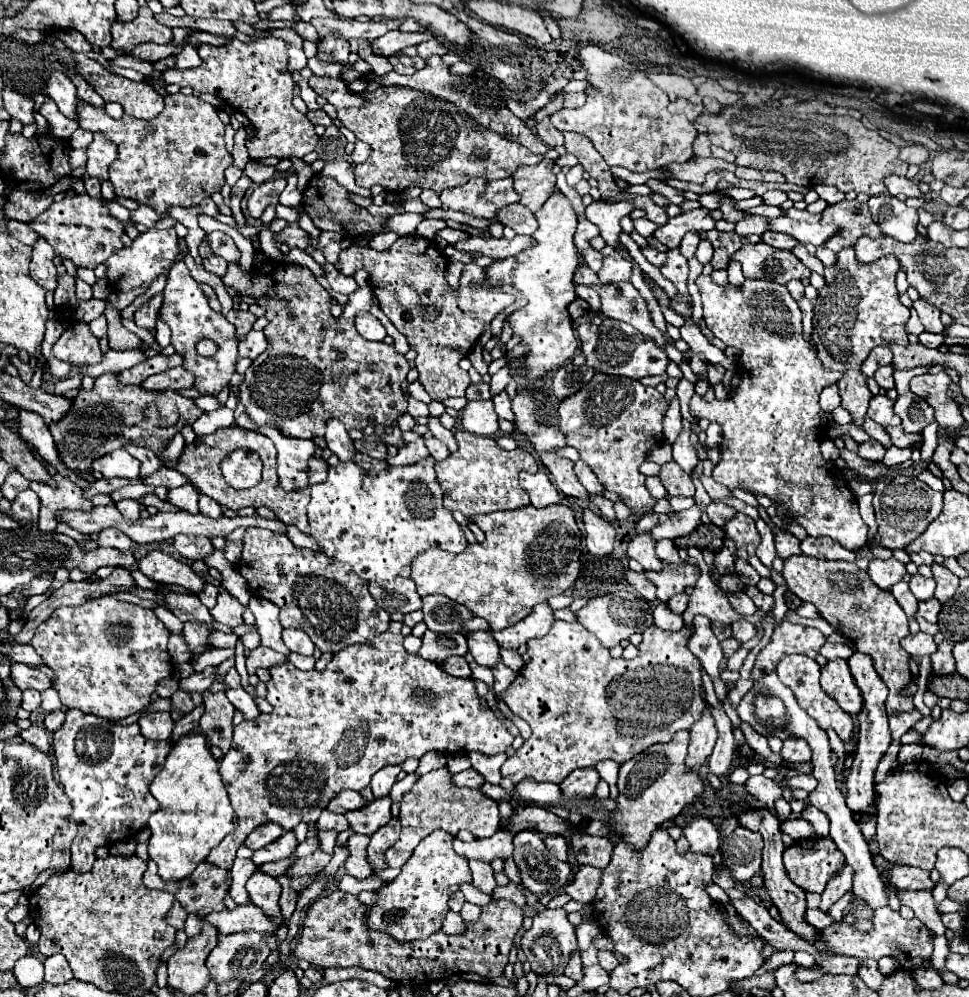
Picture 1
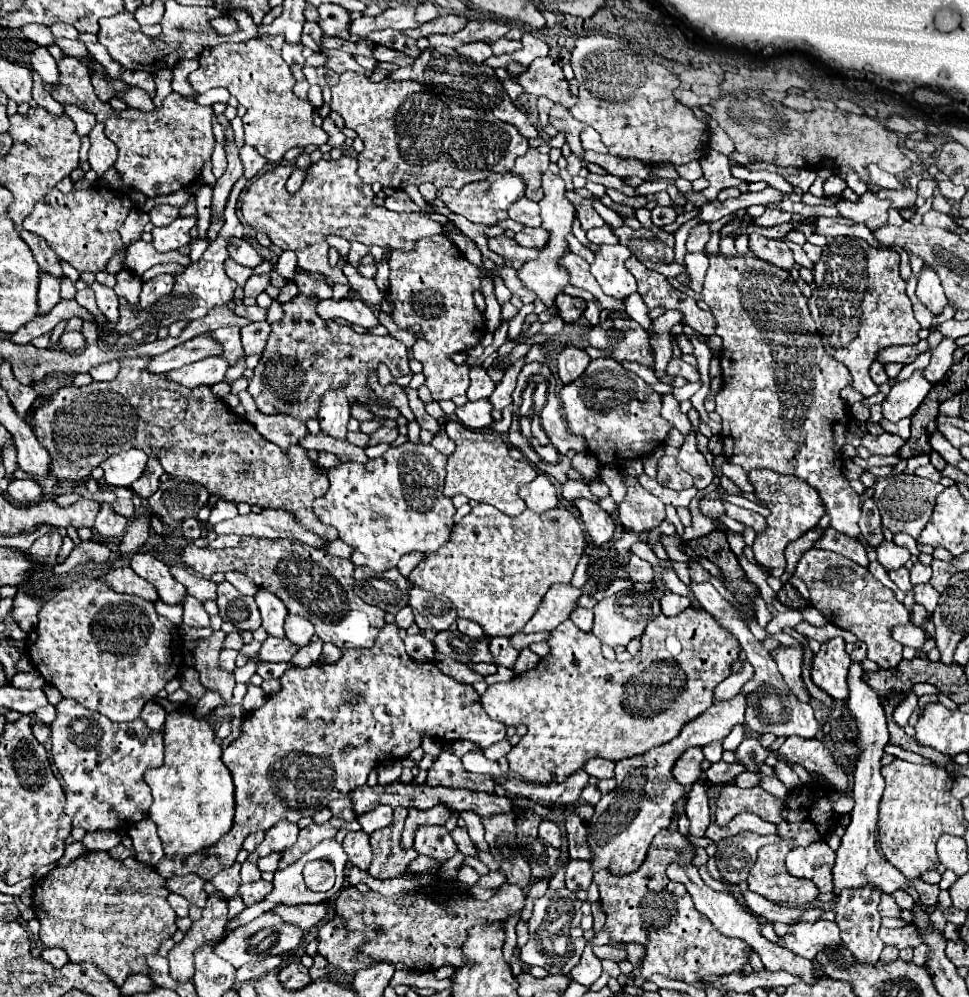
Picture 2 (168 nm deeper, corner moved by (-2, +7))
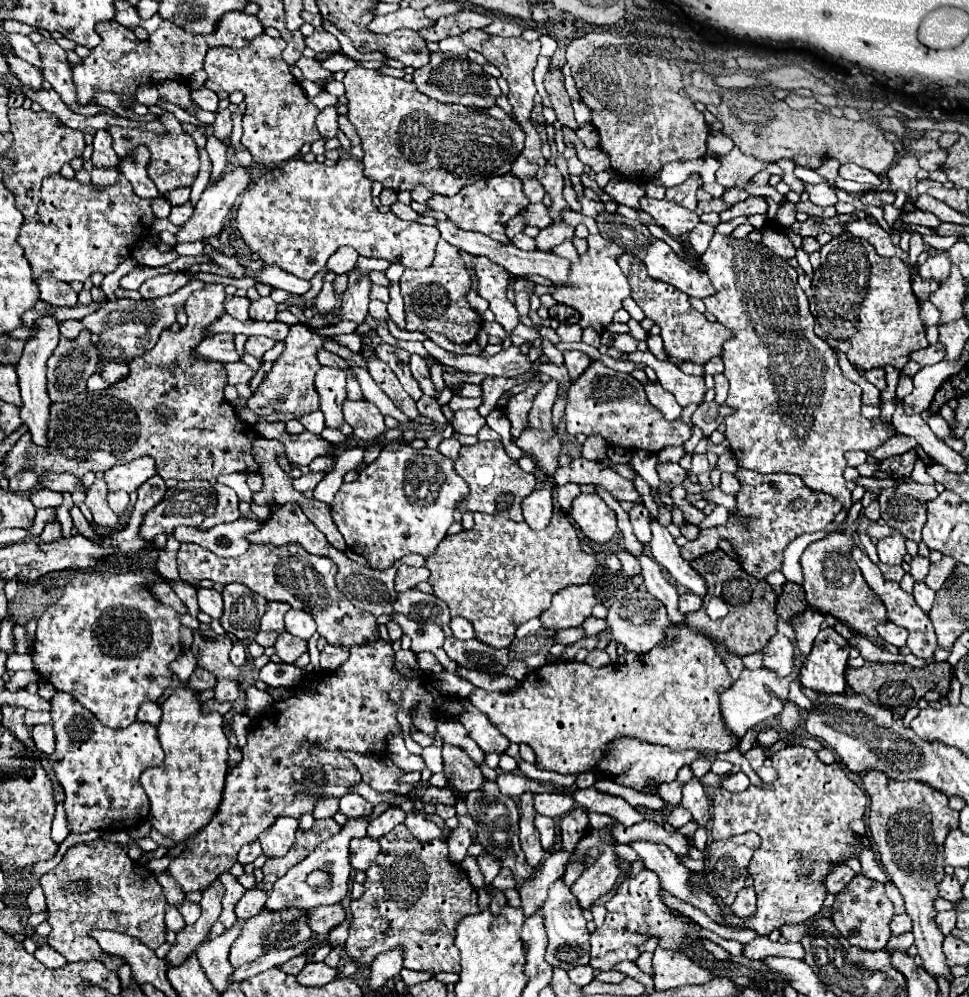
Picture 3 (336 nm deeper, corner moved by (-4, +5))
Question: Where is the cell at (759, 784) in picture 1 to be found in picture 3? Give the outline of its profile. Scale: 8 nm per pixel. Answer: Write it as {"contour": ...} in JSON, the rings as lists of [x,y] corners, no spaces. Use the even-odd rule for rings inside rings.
{"contour":[[[738,771],[736,775],[724,779],[724,781],[722,781],[722,787],[728,789],[728,791],[734,791],[734,793],[738,793],[738,791],[746,791],[746,789],[750,787],[750,779],[746,777],[746,773]]]}

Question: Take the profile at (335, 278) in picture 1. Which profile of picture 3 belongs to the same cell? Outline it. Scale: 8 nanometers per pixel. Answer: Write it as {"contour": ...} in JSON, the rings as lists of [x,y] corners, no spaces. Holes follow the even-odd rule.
{"contour":[[[298,157],[290,159],[244,191],[236,229],[244,243],[260,253],[262,261],[276,263],[300,279],[312,279],[318,271],[324,271],[330,255],[342,245],[352,245],[358,255],[380,257],[408,269],[430,267],[440,231],[434,225],[404,221],[394,213],[380,213],[372,203],[370,181],[362,171],[364,165],[358,159],[340,159],[332,167]]]}

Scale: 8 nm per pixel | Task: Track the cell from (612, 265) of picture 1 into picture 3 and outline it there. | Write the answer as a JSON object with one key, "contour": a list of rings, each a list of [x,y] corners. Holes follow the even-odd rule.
{"contour":[[[602,235],[588,237],[588,251],[580,257],[580,263],[572,265],[572,275],[564,287],[556,287],[552,293],[558,303],[574,307],[580,313],[580,327],[592,325],[598,331],[604,331],[608,323],[612,323],[612,315],[622,307],[622,301],[630,297],[632,289],[626,275],[620,271],[616,259],[624,253],[614,241],[604,239]]]}

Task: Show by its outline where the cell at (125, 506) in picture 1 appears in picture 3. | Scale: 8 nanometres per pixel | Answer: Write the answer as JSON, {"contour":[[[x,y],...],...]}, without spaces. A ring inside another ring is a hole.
{"contour":[[[116,491],[116,493],[108,493],[108,503],[110,503],[110,509],[116,513],[116,515],[126,515],[126,511],[128,511],[128,503],[130,503],[130,499],[128,499],[128,493],[124,493],[124,491]]]}

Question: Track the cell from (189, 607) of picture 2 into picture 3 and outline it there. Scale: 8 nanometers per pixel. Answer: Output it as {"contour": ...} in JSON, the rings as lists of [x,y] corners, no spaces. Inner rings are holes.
{"contour":[[[174,583],[172,585],[172,589],[174,589],[174,593],[180,597],[180,601],[188,607],[188,615],[192,615],[192,617],[198,617],[198,613],[200,613],[200,607],[198,607],[198,603],[196,603],[196,587],[194,585],[188,585],[188,583]]]}

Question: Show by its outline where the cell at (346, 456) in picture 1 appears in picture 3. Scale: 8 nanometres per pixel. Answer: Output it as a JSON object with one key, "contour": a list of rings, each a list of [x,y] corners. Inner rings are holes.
{"contour":[[[320,367],[316,373],[316,391],[320,395],[320,411],[324,413],[326,427],[340,429],[346,421],[342,403],[346,401],[346,373],[338,367]]]}

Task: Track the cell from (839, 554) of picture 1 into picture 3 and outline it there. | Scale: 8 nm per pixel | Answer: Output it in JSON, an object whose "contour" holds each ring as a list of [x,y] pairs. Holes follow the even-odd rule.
{"contour":[[[852,547],[852,557],[854,561],[858,563],[858,567],[862,569],[862,575],[864,579],[868,581],[868,585],[874,589],[874,593],[882,599],[882,603],[886,605],[886,615],[888,615],[888,621],[892,621],[894,625],[900,625],[904,629],[908,629],[908,647],[910,651],[916,655],[916,657],[922,657],[922,659],[930,659],[938,647],[936,643],[936,633],[934,633],[934,627],[932,627],[932,621],[928,619],[928,613],[924,613],[920,609],[920,605],[914,601],[914,597],[910,593],[904,593],[900,589],[898,583],[892,583],[892,581],[886,581],[878,569],[878,565],[874,565],[870,561],[870,557],[860,549],[860,547]]]}

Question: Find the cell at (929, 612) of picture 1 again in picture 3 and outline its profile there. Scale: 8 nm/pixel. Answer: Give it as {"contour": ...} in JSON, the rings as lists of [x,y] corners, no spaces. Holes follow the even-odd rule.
{"contour":[[[916,583],[914,585],[914,599],[916,599],[916,603],[928,613],[930,609],[932,609],[932,603],[934,603],[934,597],[936,597],[936,593],[926,585],[926,583]]]}

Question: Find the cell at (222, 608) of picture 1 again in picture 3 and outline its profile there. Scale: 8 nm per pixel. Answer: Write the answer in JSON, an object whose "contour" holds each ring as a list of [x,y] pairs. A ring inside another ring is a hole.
{"contour":[[[230,583],[222,591],[224,613],[220,617],[226,633],[236,635],[240,641],[254,641],[260,631],[260,617],[266,611],[266,599],[252,593],[240,583]]]}

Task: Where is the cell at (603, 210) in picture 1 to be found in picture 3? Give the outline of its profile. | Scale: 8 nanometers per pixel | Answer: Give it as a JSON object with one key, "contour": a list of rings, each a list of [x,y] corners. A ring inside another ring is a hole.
{"contour":[[[688,179],[688,181],[684,181],[684,183],[678,185],[678,187],[670,187],[670,189],[666,191],[666,199],[672,201],[672,203],[682,205],[682,207],[686,207],[686,209],[696,209],[696,205],[698,205],[698,199],[696,199],[698,187],[700,187],[698,181]]]}

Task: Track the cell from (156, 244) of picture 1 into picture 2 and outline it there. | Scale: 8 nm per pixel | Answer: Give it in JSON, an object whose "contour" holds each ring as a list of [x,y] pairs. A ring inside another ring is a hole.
{"contour":[[[198,215],[192,217],[178,217],[178,221],[166,225],[166,227],[156,227],[152,231],[152,245],[156,251],[174,251],[182,245],[190,243],[190,229],[198,223]]]}

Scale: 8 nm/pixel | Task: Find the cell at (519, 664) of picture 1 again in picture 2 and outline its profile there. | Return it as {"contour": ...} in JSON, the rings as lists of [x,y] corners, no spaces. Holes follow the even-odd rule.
{"contour":[[[538,632],[533,634],[517,633],[513,637],[510,637],[511,643],[514,648],[522,650],[523,648],[529,647],[530,644],[540,641],[546,641],[550,636],[548,632]]]}

